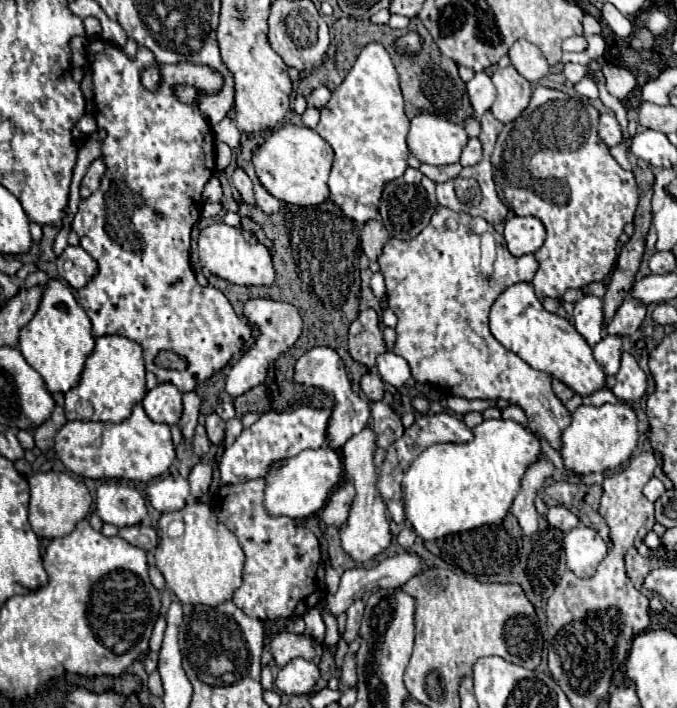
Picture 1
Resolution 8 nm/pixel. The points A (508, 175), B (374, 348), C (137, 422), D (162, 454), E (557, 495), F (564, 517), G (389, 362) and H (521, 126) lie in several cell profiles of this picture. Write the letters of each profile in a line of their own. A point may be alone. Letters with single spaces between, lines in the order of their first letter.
A H
B
C D
E
F
G

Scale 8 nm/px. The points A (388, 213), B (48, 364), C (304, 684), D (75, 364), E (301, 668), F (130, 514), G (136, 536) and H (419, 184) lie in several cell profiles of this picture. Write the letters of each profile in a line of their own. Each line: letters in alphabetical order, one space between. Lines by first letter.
A H
B D
C E
F
G

